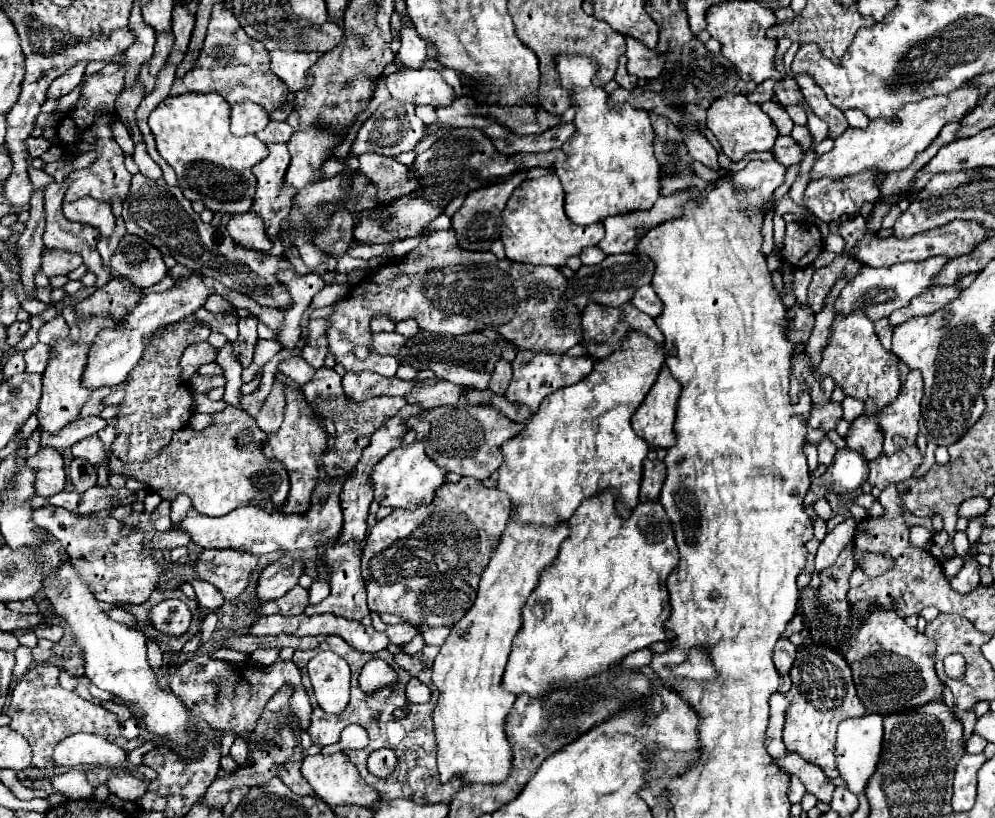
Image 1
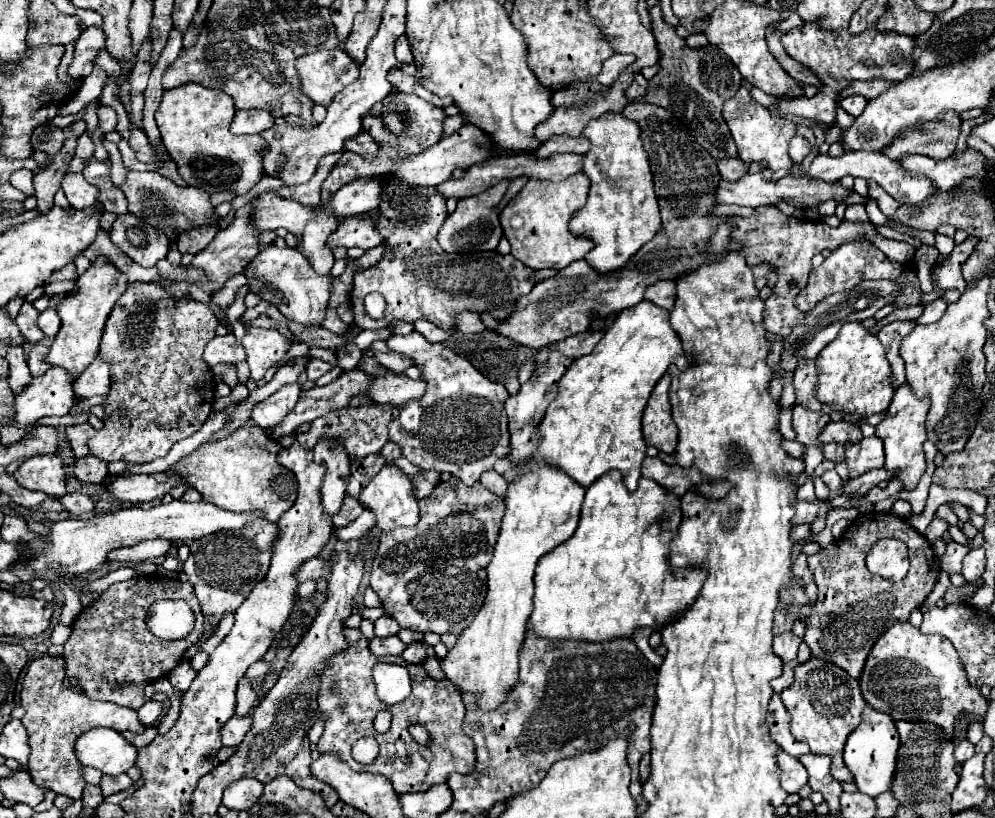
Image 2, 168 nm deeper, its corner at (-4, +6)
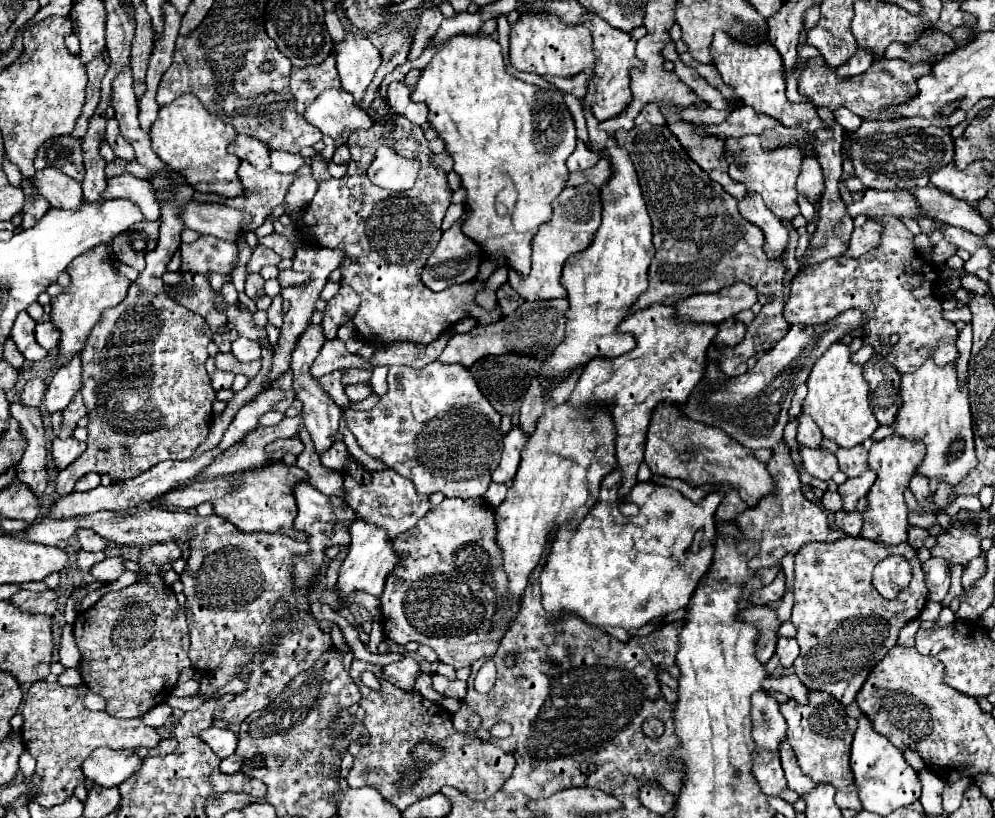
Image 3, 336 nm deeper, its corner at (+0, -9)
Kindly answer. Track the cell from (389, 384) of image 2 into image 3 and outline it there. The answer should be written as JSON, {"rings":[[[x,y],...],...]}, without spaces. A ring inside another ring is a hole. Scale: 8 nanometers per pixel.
{"rings":[[[350,384],[350,386],[344,388],[344,392],[352,402],[360,402],[360,400],[370,396],[370,388],[364,386],[364,384]]]}

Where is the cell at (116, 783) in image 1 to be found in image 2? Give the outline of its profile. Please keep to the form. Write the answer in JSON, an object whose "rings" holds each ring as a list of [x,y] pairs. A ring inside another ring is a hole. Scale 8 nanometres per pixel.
{"rings":[[[122,773],[122,775],[104,775],[102,777],[102,781],[100,781],[100,789],[102,789],[102,795],[104,797],[108,797],[108,795],[114,795],[114,793],[118,793],[118,791],[124,791],[124,789],[128,789],[128,787],[132,787],[134,785],[134,781],[126,775],[126,773]]]}

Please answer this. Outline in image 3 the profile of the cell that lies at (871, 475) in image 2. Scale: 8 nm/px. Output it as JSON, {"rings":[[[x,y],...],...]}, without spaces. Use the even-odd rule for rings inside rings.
{"rings":[[[838,512],[838,514],[834,514],[832,526],[840,528],[848,536],[860,536],[862,514],[860,512],[850,512],[850,514],[848,512]]]}

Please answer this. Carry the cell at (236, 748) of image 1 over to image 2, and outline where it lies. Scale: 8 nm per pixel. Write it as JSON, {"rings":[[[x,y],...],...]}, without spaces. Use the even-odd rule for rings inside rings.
{"rings":[[[234,715],[220,731],[222,733],[222,743],[226,747],[238,747],[240,741],[244,739],[244,735],[248,733],[250,725],[252,725],[252,717],[250,715],[246,715],[246,717],[236,717]]]}

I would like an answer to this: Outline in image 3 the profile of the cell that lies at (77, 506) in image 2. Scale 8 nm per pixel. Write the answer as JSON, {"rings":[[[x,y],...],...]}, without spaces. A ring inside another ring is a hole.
{"rings":[[[78,530],[78,540],[80,540],[80,544],[82,544],[82,548],[86,550],[86,552],[104,552],[106,548],[108,548],[108,542],[104,540],[104,538],[100,538],[100,536],[96,536],[94,532],[90,532],[90,530]]]}

